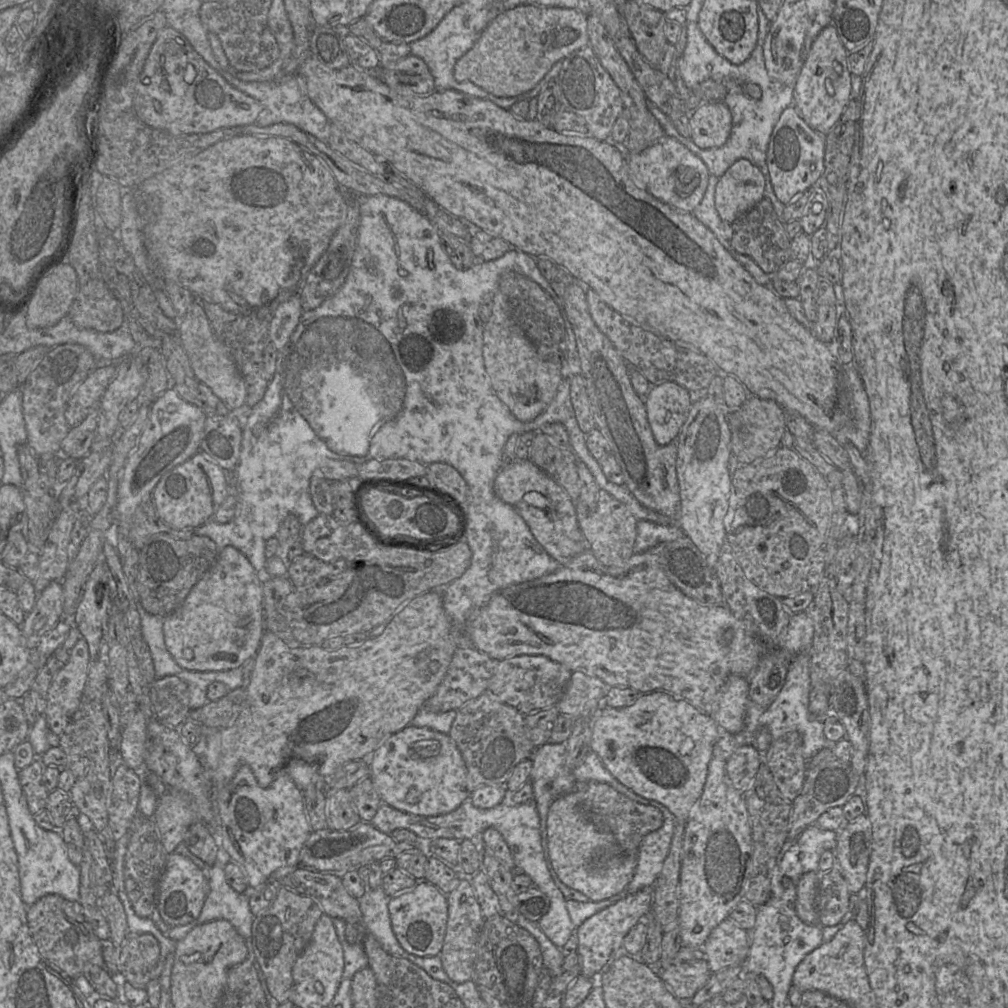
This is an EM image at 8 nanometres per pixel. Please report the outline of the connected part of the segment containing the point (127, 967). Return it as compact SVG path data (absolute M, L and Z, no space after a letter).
M151 934L128 937L119 949L118 972L136 989L146 989L150 973L161 957L161 947Z

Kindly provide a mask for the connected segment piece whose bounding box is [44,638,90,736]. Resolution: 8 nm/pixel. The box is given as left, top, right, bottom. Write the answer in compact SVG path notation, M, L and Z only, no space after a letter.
M80 638L70 650L68 662L54 677L49 689L44 715L49 729L60 735L78 709L88 681L89 648Z

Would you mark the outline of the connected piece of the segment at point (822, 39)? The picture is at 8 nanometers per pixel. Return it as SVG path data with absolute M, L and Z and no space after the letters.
M835 25L826 26L815 38L794 88L793 105L796 110L813 130L823 135L827 135L838 123L850 101L848 53L840 41Z

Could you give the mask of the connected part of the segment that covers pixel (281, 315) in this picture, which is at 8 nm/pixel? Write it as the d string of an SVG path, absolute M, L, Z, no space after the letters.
M298 293L292 294L277 306L269 324L269 338L277 351L284 348L290 340L302 313Z

